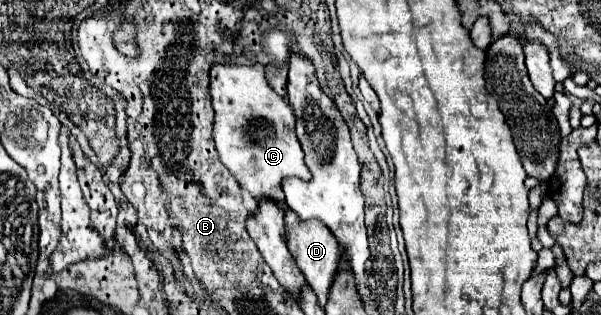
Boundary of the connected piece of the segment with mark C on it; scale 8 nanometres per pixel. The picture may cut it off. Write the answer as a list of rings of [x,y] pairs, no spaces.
[[[214,64],[210,70],[210,94],[216,110],[214,142],[218,156],[244,190],[248,190],[256,200],[270,196],[276,202],[284,202],[284,192],[280,186],[282,178],[312,180],[294,132],[292,108],[270,88],[262,64]]]

